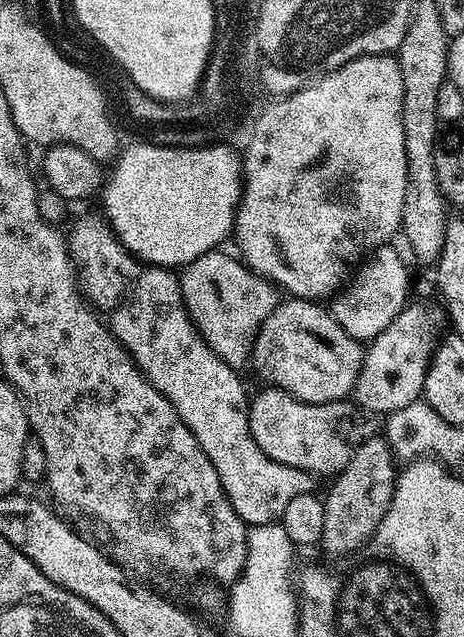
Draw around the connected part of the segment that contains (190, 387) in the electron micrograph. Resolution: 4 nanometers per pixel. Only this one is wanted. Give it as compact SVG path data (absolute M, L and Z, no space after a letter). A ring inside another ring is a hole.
M96 214L83 216L74 225L73 232L67 235L69 256L77 269L79 286L85 298L102 312L109 311L107 322L113 336L129 350L129 356L137 362L137 367L151 381L151 385L155 385L155 389L159 389L159 393L171 401L187 429L195 433L195 441L199 441L203 453L207 453L211 465L215 465L215 473L219 473L219 481L223 481L223 489L235 513L239 513L246 525L278 522L283 509L287 509L287 501L299 497L299 493L314 490L313 472L283 465L267 457L267 453L255 445L255 437L251 437L249 432L250 396L245 395L245 387L237 376L240 374L210 349L191 321L181 296L180 278L170 268L157 267L136 259L109 228L104 214Z

